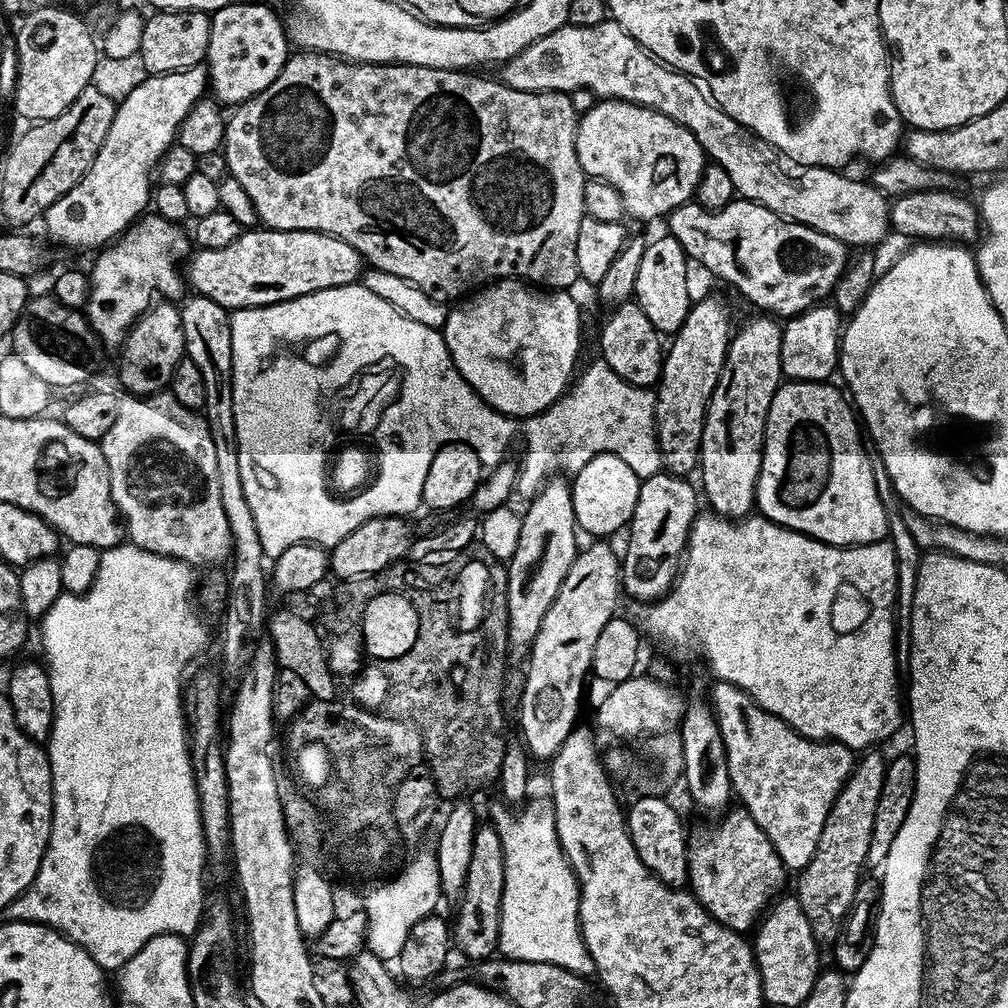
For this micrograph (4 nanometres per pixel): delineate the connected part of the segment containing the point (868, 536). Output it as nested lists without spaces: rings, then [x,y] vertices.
[[[794,380],[781,383],[780,389],[774,394],[764,427],[764,453],[756,483],[756,508],[764,519],[792,532],[810,536],[813,540],[832,544],[835,548],[876,544],[889,535],[888,512],[876,489],[876,472],[860,441],[862,428],[857,413],[849,397],[843,391],[840,393],[834,385],[819,380]]]

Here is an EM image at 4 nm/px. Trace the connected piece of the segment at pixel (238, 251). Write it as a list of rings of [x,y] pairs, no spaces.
[[[257,226],[241,231],[230,246],[222,250],[193,251],[186,260],[186,280],[191,291],[198,296],[214,298],[218,306],[261,308],[318,290],[330,290],[338,286],[355,284],[365,271],[366,261],[342,238],[310,230],[278,230]]]

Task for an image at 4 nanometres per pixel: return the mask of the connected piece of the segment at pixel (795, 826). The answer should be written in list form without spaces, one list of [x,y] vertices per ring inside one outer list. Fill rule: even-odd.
[[[720,678],[711,685],[710,690],[716,694],[716,698],[710,703],[725,744],[726,762],[735,799],[740,799],[744,803],[741,804],[743,811],[748,812],[750,818],[758,822],[758,826],[762,826],[785,869],[792,871],[793,868],[793,873],[798,874],[814,858],[822,826],[826,826],[826,814],[830,814],[834,798],[838,798],[842,786],[852,773],[853,749],[831,740],[806,738],[801,732],[794,731],[781,716],[759,708],[756,700],[750,698],[748,692],[742,691],[739,684],[731,684]]]

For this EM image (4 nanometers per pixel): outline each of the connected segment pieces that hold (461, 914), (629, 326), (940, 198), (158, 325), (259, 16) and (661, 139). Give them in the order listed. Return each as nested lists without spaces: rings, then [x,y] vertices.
[[[491,822],[481,823],[477,827],[476,833],[474,834],[474,847],[470,849],[470,867],[466,870],[466,886],[462,890],[460,899],[455,905],[456,908],[456,921],[453,919],[450,924],[450,940],[456,948],[464,956],[469,956],[469,961],[479,962],[482,960],[487,960],[493,955],[500,947],[500,915],[502,914],[502,894],[504,893],[504,887],[506,886],[506,866],[504,865],[504,851],[502,850],[502,838],[498,834],[496,825]]]
[[[629,302],[615,305],[611,309],[612,317],[604,324],[604,329],[600,332],[600,352],[603,363],[618,374],[628,384],[633,384],[635,388],[651,389],[660,383],[660,371],[664,365],[665,345],[660,345],[661,333],[642,314],[639,304]]]
[[[942,188],[895,197],[890,204],[890,228],[900,236],[913,236],[911,239],[916,242],[955,242],[960,246],[971,245],[971,240],[979,241],[982,236],[977,205],[959,196],[956,190]]]
[[[172,302],[153,303],[128,331],[120,354],[120,384],[125,388],[125,393],[143,398],[165,391],[172,383],[178,362],[185,359],[179,307]]]
[[[238,2],[234,6],[222,6],[222,10],[211,13],[210,42],[206,67],[210,81],[210,92],[221,105],[239,106],[245,104],[254,94],[262,94],[278,74],[282,74],[282,66],[290,55],[290,36],[286,31],[286,24],[276,17],[272,8],[264,4],[244,4]]]
[[[603,98],[595,103],[585,116],[583,113],[579,117],[576,126],[576,153],[585,177],[610,182],[610,186],[622,194],[625,213],[636,220],[656,220],[659,216],[661,219],[678,206],[689,203],[696,195],[706,165],[704,151],[694,134],[666,114],[641,104]]]

